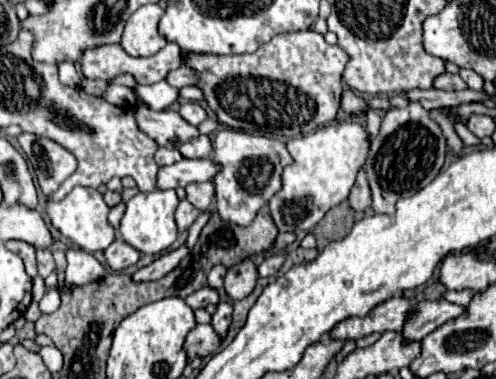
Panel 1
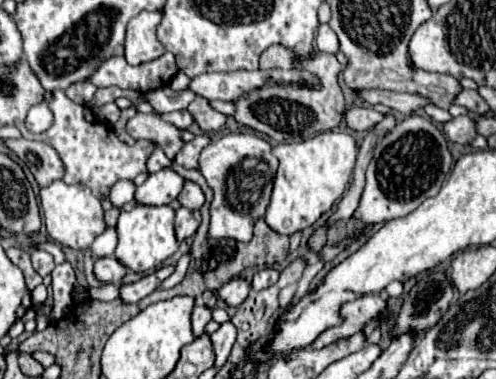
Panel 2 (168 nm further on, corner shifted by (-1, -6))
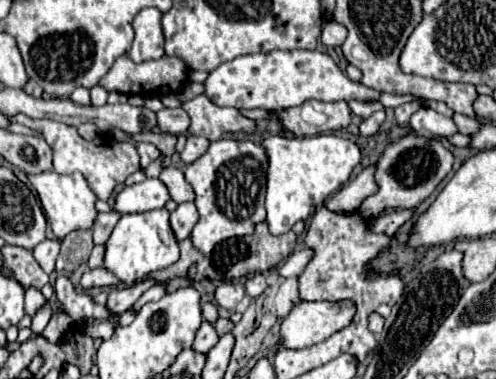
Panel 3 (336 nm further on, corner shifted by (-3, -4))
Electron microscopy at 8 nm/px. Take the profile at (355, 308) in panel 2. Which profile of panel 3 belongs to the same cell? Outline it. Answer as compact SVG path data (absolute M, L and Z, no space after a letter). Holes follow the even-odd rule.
M352 300L300 302L282 322L282 348L308 348L346 328L356 314Z

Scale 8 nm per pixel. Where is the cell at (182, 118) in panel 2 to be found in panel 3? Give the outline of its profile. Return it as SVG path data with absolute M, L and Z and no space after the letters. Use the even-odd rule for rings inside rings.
M182 106L174 108L174 110L164 108L164 110L160 110L156 114L156 118L158 118L158 128L164 130L164 132L168 132L168 134L176 134L178 136L178 134L188 132L190 116L188 116L188 112Z

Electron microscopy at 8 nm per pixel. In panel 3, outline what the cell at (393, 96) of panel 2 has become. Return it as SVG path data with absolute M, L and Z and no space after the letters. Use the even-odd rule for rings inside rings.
M272 50L260 54L240 56L236 60L220 64L220 68L212 70L204 82L206 96L216 106L232 106L232 108L264 108L278 110L300 106L302 102L314 98L322 102L336 100L378 100L382 96L380 90L368 88L360 82L352 82L336 62L320 52L320 50Z

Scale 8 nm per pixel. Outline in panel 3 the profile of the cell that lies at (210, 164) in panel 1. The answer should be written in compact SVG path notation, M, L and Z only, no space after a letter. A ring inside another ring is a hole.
M146 178L140 184L126 186L116 196L116 206L120 214L134 214L134 212L148 212L156 208L164 208L170 200L168 188L160 178Z

